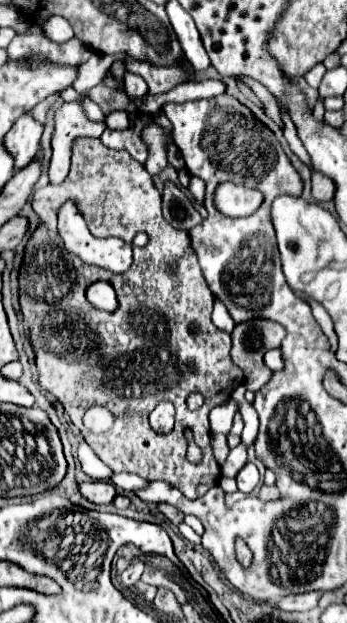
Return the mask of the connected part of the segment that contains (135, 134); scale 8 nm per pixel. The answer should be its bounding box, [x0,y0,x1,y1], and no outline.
[101,120,149,164]

